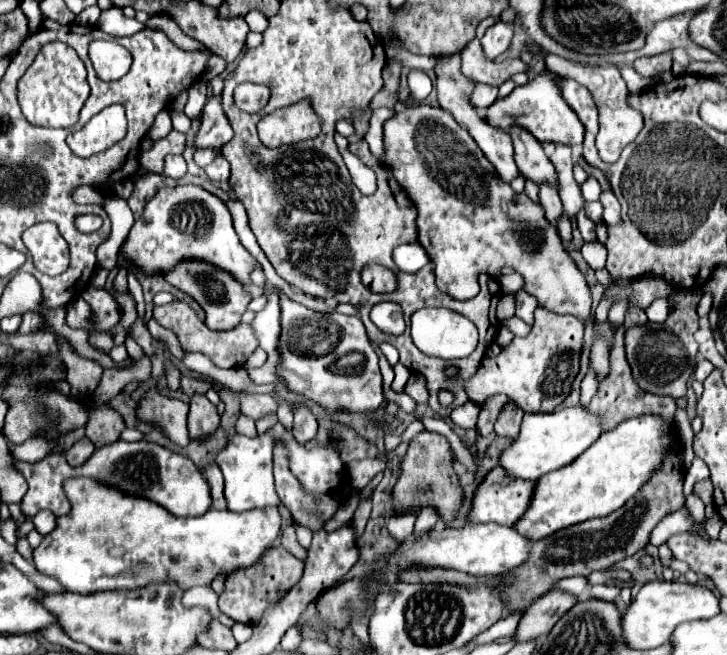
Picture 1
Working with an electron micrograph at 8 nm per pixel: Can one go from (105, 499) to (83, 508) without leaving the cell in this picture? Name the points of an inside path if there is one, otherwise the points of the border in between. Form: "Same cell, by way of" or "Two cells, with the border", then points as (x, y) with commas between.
Same cell, by way of (98, 507)

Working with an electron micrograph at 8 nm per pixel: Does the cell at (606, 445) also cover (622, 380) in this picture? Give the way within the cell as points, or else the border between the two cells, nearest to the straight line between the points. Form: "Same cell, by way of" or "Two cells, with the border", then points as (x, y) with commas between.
Two cells, with the border (605, 431), (615, 429), (626, 419), (647, 414), (661, 415), (669, 424), (673, 425)

